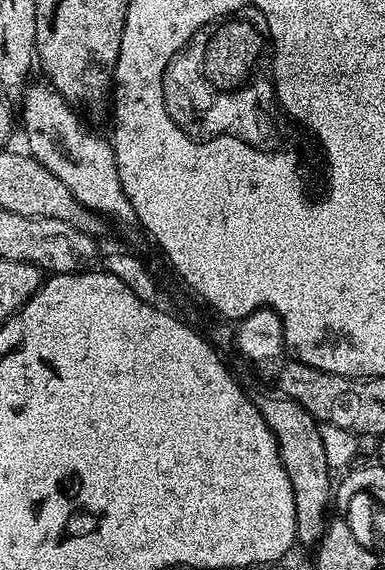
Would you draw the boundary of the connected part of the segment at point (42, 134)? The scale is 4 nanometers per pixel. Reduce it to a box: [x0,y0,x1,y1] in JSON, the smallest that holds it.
[19,82,137,225]

